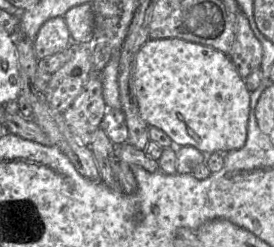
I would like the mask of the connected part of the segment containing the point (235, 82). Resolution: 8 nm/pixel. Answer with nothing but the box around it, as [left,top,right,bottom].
[134,38,250,154]

